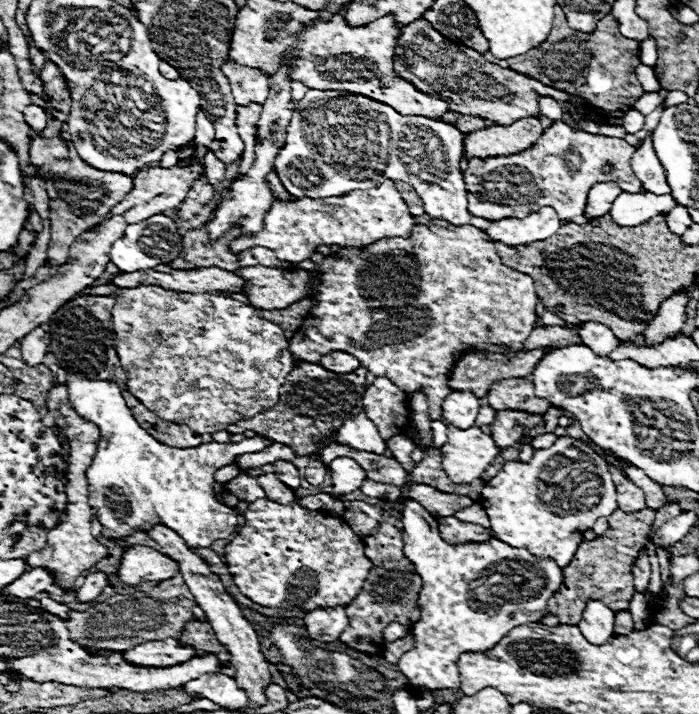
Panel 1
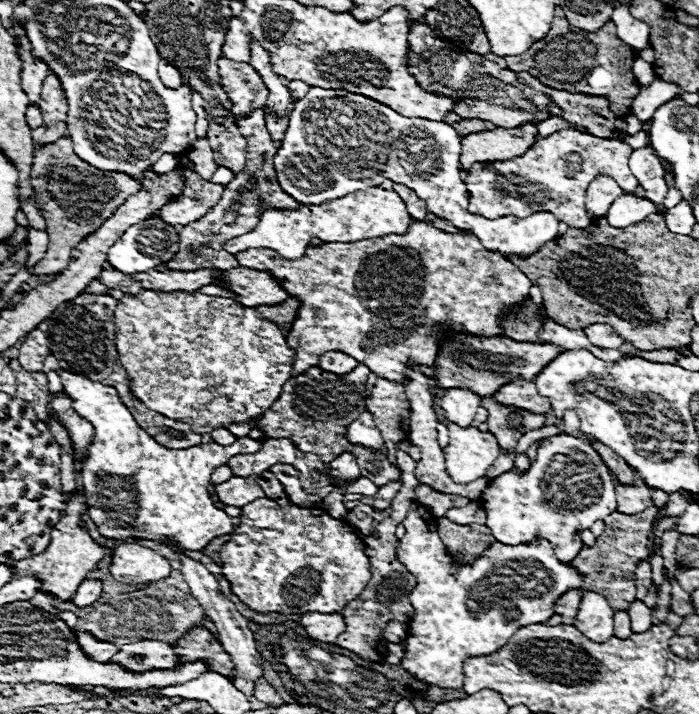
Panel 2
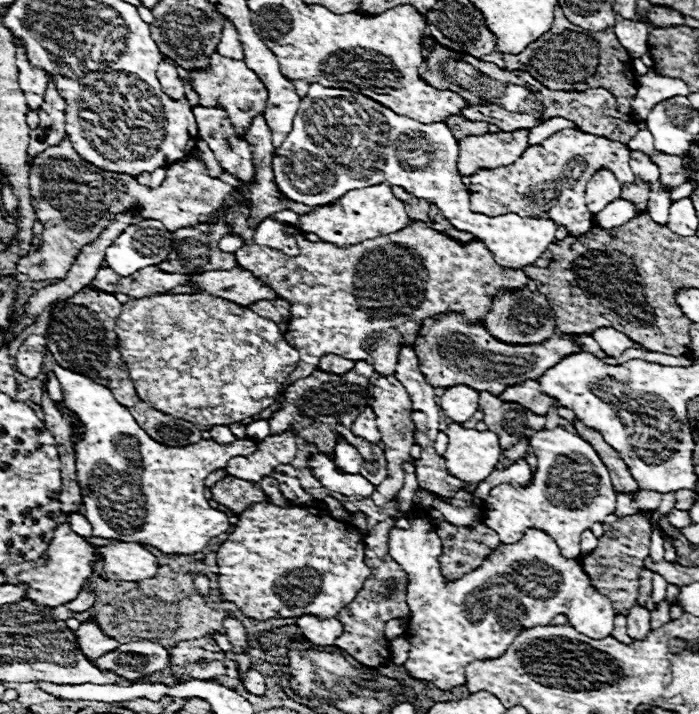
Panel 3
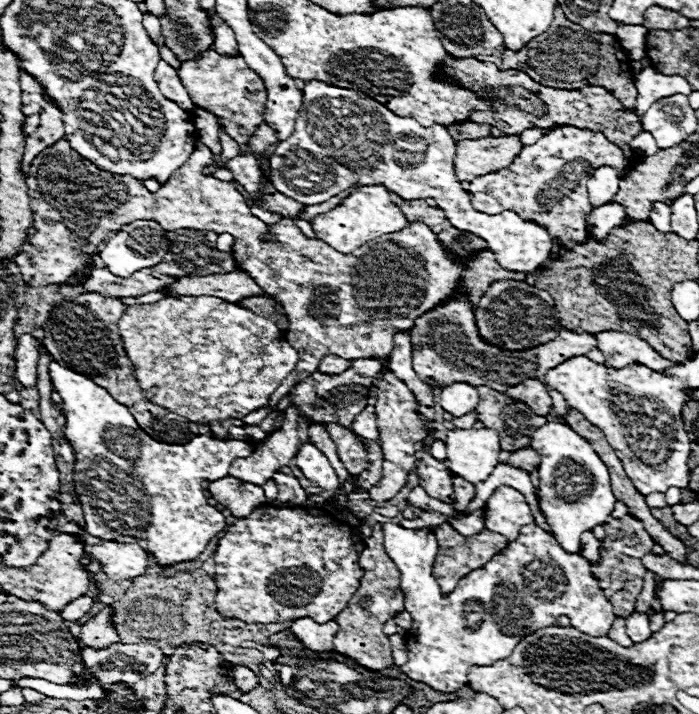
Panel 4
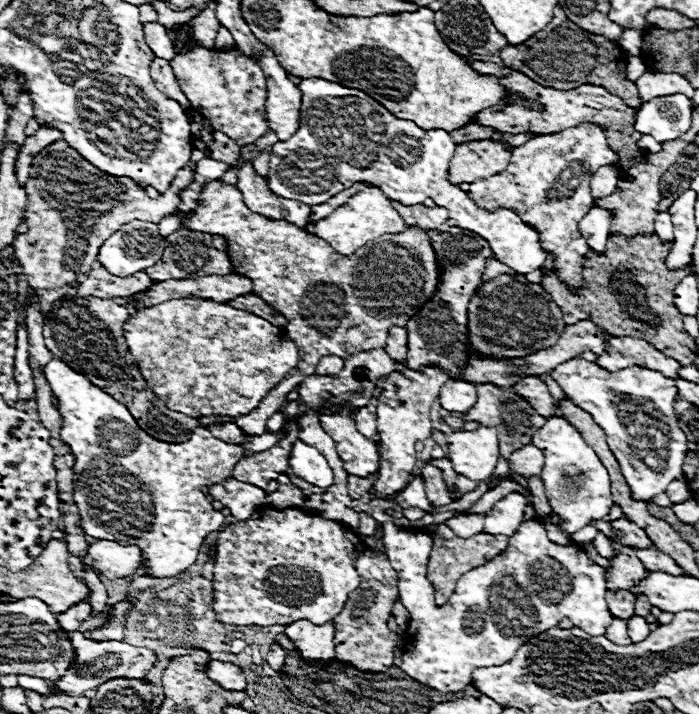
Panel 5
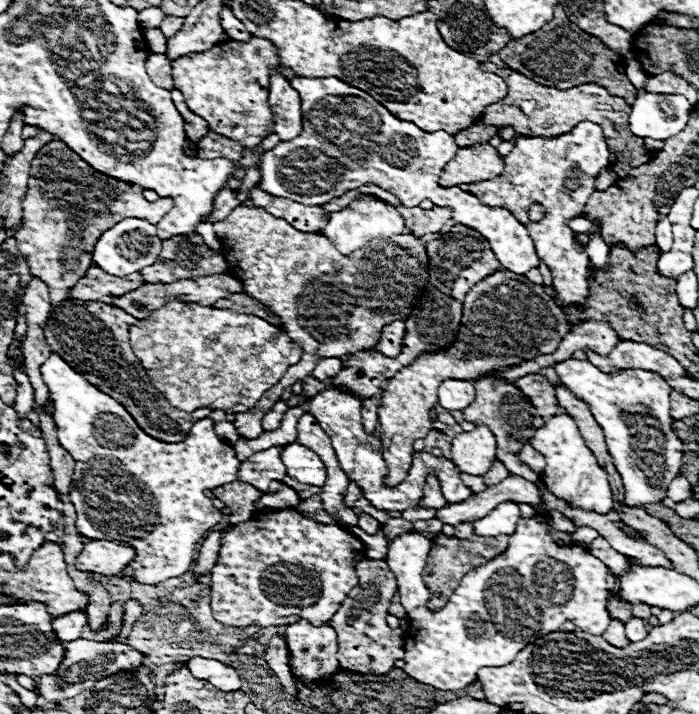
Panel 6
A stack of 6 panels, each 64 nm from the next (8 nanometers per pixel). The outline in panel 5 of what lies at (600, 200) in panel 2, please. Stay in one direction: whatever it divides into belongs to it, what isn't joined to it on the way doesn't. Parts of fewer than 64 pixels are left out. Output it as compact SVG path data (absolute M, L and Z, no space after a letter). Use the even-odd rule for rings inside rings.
M604 166L600 168L592 178L590 178L590 190L594 198L602 198L608 196L610 192L614 192L614 186L618 182L620 174L614 166Z

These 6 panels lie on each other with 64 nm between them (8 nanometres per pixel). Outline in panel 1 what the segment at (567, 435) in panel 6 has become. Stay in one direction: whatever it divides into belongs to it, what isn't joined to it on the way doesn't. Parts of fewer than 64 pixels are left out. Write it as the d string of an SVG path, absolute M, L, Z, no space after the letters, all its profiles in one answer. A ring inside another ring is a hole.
M560 436L554 446L536 450L530 462L506 462L500 474L486 482L480 504L490 518L496 538L510 546L526 548L536 556L550 558L560 568L570 564L582 542L582 532L618 508L608 464L590 446L570 436Z

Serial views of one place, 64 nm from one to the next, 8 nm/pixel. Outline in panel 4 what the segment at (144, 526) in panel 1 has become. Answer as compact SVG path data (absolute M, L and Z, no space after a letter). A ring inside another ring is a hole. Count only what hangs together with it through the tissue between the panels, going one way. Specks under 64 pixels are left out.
M50 362L50 380L56 392L62 396L64 402L64 414L66 414L66 438L70 446L74 448L76 456L76 472L84 472L84 478L74 478L78 488L76 490L78 500L82 502L84 520L86 520L86 532L96 538L112 538L118 542L138 542L146 552L156 556L160 566L180 564L196 560L198 554L204 552L206 544L226 528L226 518L222 512L218 512L214 506L208 504L202 482L204 480L218 480L228 476L230 462L236 458L246 458L252 454L250 442L222 442L212 436L196 436L190 440L190 444L164 444L152 440L132 418L126 406L118 404L108 390L102 386L96 386L88 376L78 374L66 366L60 366L58 362ZM106 462L114 464L116 468L106 468ZM126 476L138 476L138 478L122 478ZM120 512L120 514L114 514Z

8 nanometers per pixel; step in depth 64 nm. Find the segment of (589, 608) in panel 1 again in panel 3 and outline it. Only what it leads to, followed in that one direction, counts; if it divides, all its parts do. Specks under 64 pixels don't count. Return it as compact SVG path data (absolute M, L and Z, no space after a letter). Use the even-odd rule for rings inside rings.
M412 512L408 518L410 528L390 532L390 556L404 568L408 574L408 590L406 602L410 606L410 622L406 640L410 642L410 654L404 662L404 668L416 680L432 682L440 690L452 690L456 686L464 686L464 668L474 660L498 658L508 650L516 634L524 628L532 626L548 626L556 614L566 614L570 624L586 634L588 638L600 640L608 638L614 628L614 608L612 602L602 596L596 588L590 586L588 574L584 574L578 560L568 560L560 556L556 542L544 534L542 530L528 530L524 538L516 544L500 544L476 570L464 574L460 580L446 582L440 570L438 554L434 548L442 548L440 538L436 534L436 526L426 526L424 512Z

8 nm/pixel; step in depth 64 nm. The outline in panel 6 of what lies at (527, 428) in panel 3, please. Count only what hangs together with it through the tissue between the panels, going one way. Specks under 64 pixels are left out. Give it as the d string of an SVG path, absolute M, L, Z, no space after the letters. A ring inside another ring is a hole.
M480 378L474 382L474 388L476 388L476 400L466 410L462 410L464 420L480 424L480 426L490 426L498 442L498 460L512 474L528 478L530 482L540 480L540 474L534 474L528 466L524 466L516 458L516 454L524 444L528 444L528 438L532 438L532 432L544 424L544 418L536 414L536 408L528 402L528 398L514 384L508 384L498 378Z

